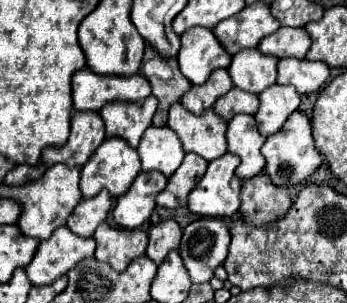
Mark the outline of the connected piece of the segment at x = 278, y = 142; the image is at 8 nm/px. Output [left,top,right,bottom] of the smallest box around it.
[262,111,322,187]

